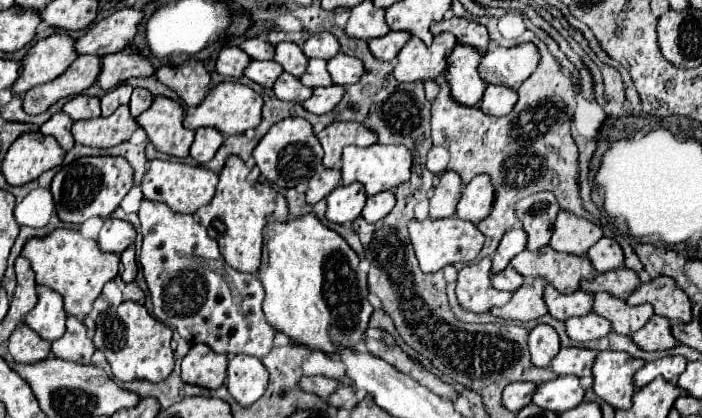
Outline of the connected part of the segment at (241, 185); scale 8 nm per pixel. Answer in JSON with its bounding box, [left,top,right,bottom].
[196,156,288,274]

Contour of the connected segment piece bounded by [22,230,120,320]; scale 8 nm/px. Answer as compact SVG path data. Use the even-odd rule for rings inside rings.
M54 230L46 238L30 238L22 250L22 256L30 260L36 284L44 284L62 294L64 310L78 320L84 320L84 316L90 314L104 284L116 278L120 266L120 258L116 254L100 252L96 240L84 238L78 230Z

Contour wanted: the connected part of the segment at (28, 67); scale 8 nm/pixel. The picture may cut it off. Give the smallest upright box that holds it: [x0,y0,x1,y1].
[10,34,76,94]

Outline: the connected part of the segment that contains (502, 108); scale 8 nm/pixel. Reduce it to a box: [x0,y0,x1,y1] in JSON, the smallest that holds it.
[480,86,516,116]

